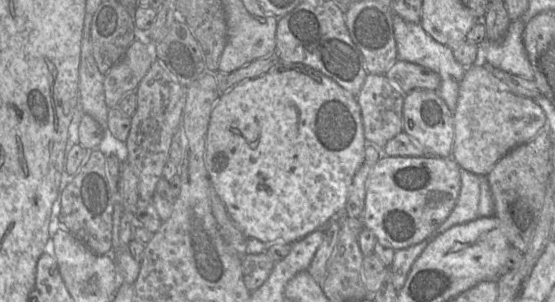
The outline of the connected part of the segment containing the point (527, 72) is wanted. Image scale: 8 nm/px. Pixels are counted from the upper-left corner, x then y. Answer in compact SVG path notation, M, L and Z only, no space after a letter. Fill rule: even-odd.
M522 20L511 21L503 40L493 42L488 39L478 45L475 64L487 63L494 68L534 81L534 72L523 44L526 23Z

